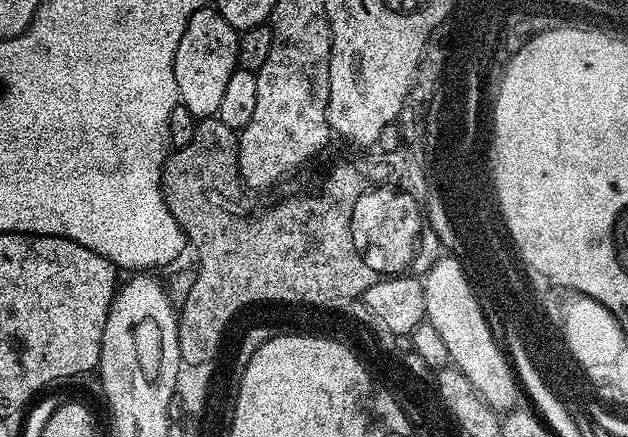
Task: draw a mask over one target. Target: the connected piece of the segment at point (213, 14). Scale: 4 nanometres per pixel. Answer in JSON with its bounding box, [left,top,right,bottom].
[174,7,239,118]

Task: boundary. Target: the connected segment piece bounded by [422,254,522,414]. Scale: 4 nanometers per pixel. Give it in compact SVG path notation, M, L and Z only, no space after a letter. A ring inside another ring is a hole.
M444 254L422 276L422 283L424 315L427 323L432 324L434 330L438 330L442 342L446 342L449 361L458 370L462 370L466 378L470 378L470 386L478 390L478 394L495 412L507 414L513 411L519 405L516 403L520 400L522 387L505 349L494 335L493 325L490 320L488 324L483 310L480 309L480 300L476 297L477 289L468 273L453 255Z

